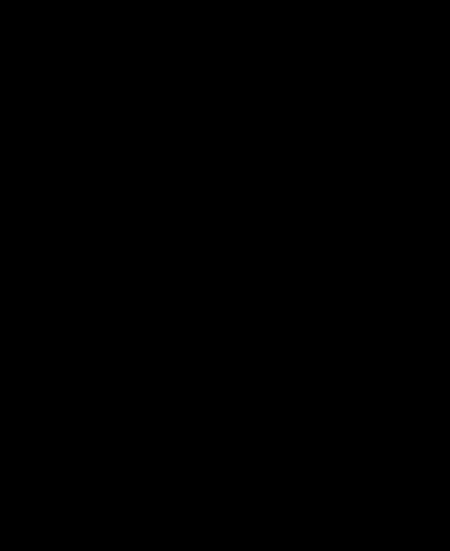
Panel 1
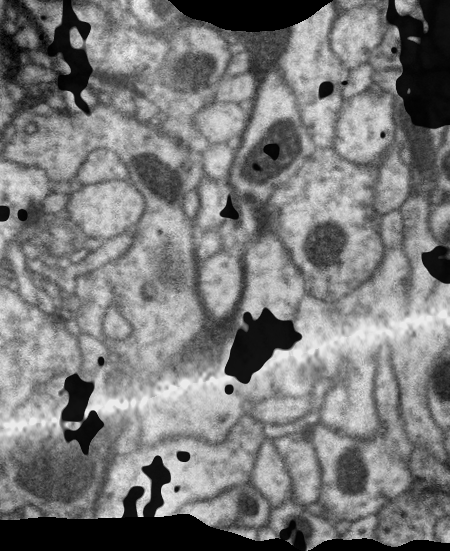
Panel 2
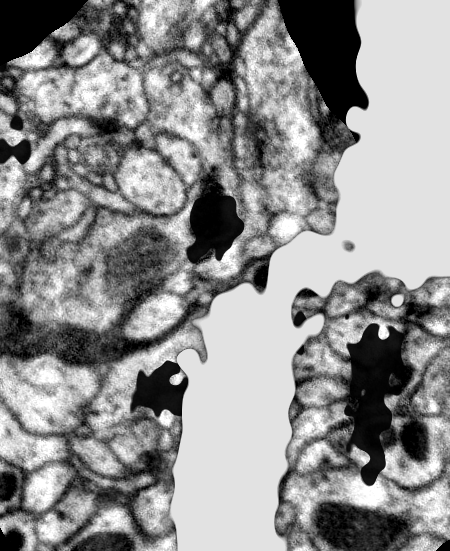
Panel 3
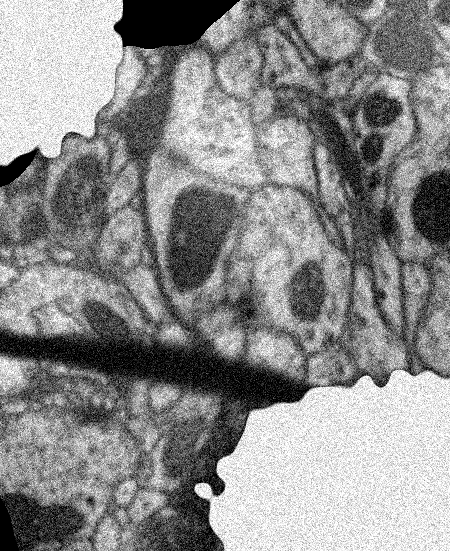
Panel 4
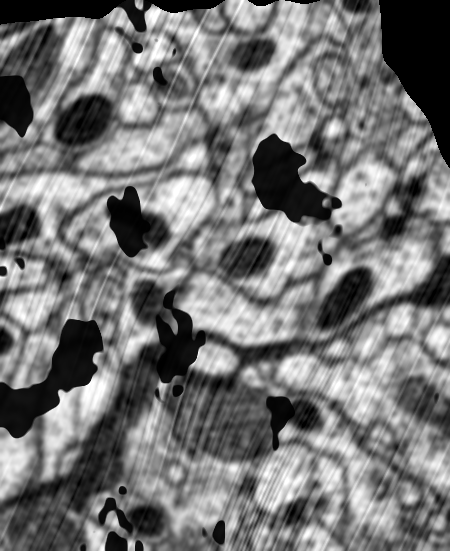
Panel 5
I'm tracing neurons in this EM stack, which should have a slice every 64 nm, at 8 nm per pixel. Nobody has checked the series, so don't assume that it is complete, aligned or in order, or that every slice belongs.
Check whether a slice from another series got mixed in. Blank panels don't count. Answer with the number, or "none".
none

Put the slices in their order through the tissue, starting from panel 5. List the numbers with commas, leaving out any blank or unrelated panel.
5, 3, 2, 4

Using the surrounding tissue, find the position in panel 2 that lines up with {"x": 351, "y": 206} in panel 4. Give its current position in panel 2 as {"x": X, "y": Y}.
{"x": 410, "y": 207}

